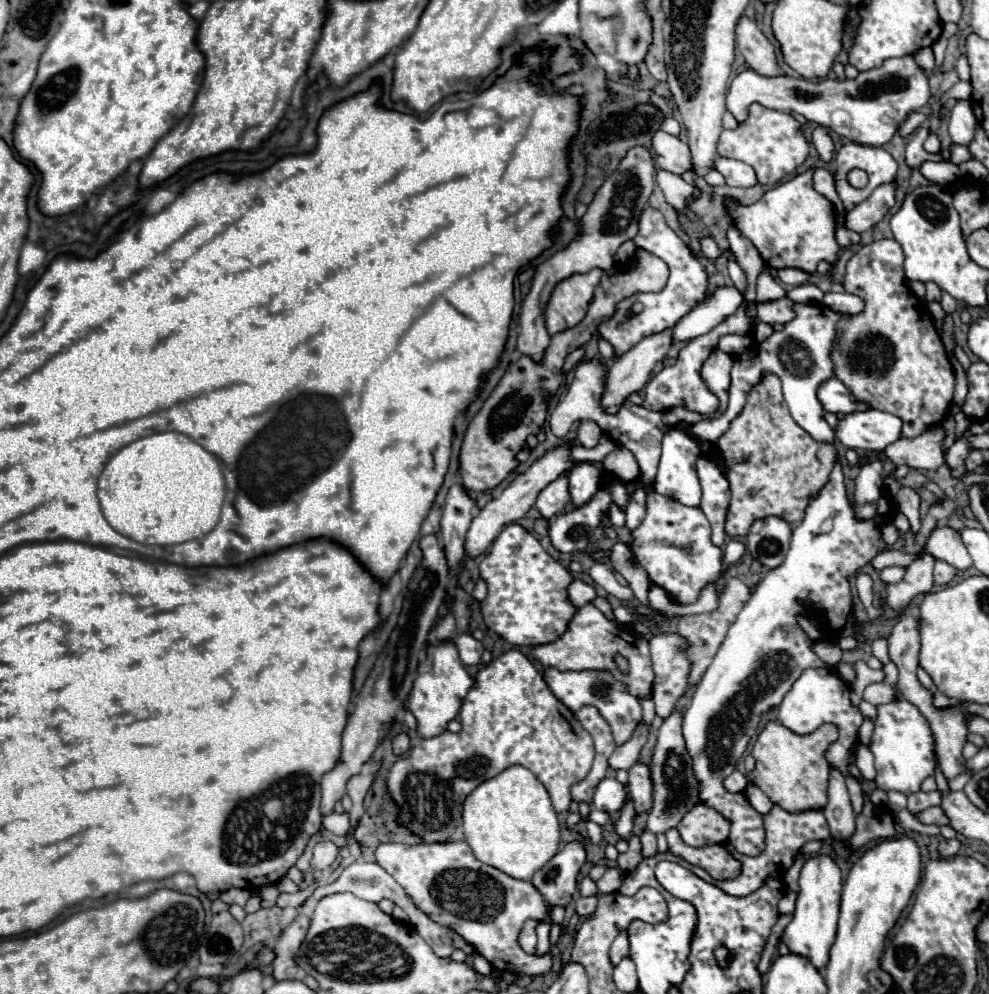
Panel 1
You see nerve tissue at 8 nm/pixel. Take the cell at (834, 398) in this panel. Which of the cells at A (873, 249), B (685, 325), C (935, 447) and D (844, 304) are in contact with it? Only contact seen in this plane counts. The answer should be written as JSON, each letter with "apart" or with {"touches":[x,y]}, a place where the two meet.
{"A":{"touches":[851,392]},"B":"apart","C":"apart","D":"apart"}

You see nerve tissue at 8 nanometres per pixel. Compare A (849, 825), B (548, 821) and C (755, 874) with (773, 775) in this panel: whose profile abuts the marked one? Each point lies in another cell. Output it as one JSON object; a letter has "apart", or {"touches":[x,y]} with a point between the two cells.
{"A":{"touches":[828,788]},"B":"apart","C":{"touches":[796,811]}}

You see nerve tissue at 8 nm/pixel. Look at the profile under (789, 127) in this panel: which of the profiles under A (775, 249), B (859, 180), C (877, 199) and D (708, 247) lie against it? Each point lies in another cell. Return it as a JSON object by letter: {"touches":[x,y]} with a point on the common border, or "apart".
{"A":{"touches":[783,180]},"B":"apart","C":"apart","D":"apart"}

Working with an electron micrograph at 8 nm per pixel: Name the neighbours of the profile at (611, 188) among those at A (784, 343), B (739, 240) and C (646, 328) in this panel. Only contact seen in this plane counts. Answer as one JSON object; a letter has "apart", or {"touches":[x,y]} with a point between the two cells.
{"A":"apart","B":"apart","C":{"touches":[639,222]}}

